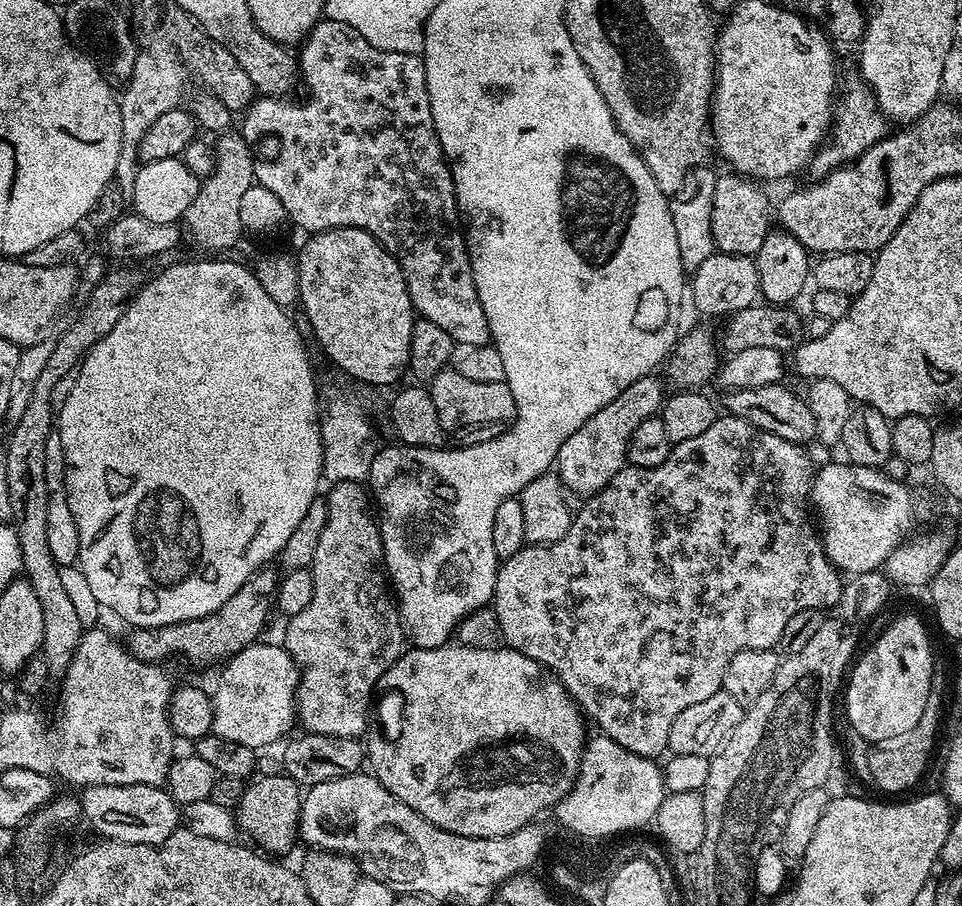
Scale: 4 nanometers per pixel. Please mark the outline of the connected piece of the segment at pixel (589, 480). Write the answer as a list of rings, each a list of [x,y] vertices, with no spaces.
[[[649,374],[626,386],[622,394],[602,406],[598,414],[590,417],[583,426],[574,430],[574,434],[570,434],[570,438],[566,438],[566,442],[562,442],[554,472],[569,493],[577,492],[580,498],[594,496],[626,467],[630,434],[638,430],[638,422],[646,422],[646,418],[657,415],[666,399],[666,391],[654,377]]]

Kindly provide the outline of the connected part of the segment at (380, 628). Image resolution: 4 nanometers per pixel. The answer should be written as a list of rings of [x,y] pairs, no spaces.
[[[342,481],[340,483],[333,483],[328,489],[330,490],[328,496],[326,495],[326,503],[328,505],[326,526],[322,530],[322,538],[318,538],[318,550],[314,554],[314,562],[310,569],[314,578],[314,598],[310,598],[310,606],[306,606],[306,610],[302,610],[302,614],[291,617],[287,621],[288,629],[284,632],[282,647],[295,660],[300,673],[300,683],[296,685],[295,715],[298,717],[299,723],[300,720],[304,723],[303,731],[317,736],[356,738],[359,737],[359,732],[368,724],[368,703],[373,703],[374,696],[372,698],[372,691],[375,690],[376,683],[379,685],[383,681],[386,670],[390,670],[394,666],[394,662],[398,662],[398,658],[404,655],[406,651],[406,644],[404,644],[406,629],[400,619],[400,609],[390,595],[390,584],[386,579],[386,569],[384,567],[384,543],[380,537],[380,526],[377,517],[373,513],[372,516],[368,513],[368,500],[370,504],[370,496],[366,491],[365,485],[354,481]]]

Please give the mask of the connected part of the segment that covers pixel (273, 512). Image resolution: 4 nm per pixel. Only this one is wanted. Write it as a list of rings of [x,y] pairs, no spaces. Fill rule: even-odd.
[[[200,258],[204,260],[188,260],[185,264],[172,264],[165,272],[160,272],[152,281],[145,283],[140,291],[132,297],[129,305],[125,308],[122,318],[100,341],[89,349],[83,363],[80,364],[74,379],[71,381],[72,389],[68,392],[68,397],[64,400],[64,405],[58,408],[58,436],[60,440],[58,447],[64,451],[64,489],[66,498],[70,506],[70,514],[74,514],[74,526],[78,530],[78,542],[80,543],[80,559],[78,561],[79,571],[86,574],[86,582],[94,592],[94,598],[100,604],[101,609],[117,612],[124,620],[129,620],[129,625],[137,628],[162,628],[167,624],[181,624],[184,620],[201,620],[204,616],[210,616],[222,602],[226,602],[245,582],[259,572],[261,568],[269,563],[268,560],[275,557],[286,546],[286,538],[294,531],[294,526],[298,526],[302,514],[317,499],[316,487],[322,483],[323,466],[323,442],[320,440],[320,416],[318,415],[318,402],[316,406],[316,380],[312,377],[312,364],[308,361],[308,352],[304,349],[304,344],[300,341],[300,332],[292,325],[292,320],[287,311],[262,290],[258,282],[255,271],[251,267],[243,268],[240,264],[235,264],[228,258]]]

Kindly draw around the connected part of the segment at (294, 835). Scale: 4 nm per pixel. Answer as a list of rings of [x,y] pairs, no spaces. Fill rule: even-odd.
[[[286,774],[274,777],[261,776],[253,779],[251,783],[245,787],[239,803],[235,805],[235,823],[241,833],[244,831],[257,844],[255,847],[261,853],[284,852],[298,840],[302,803],[301,785]]]

